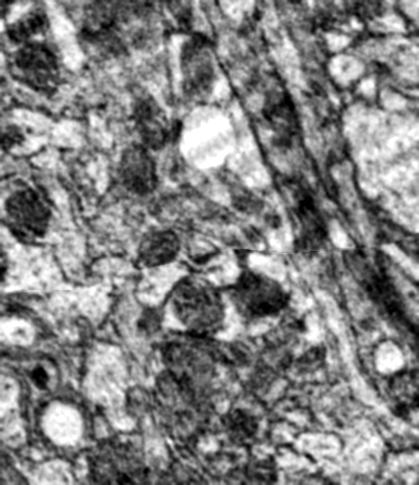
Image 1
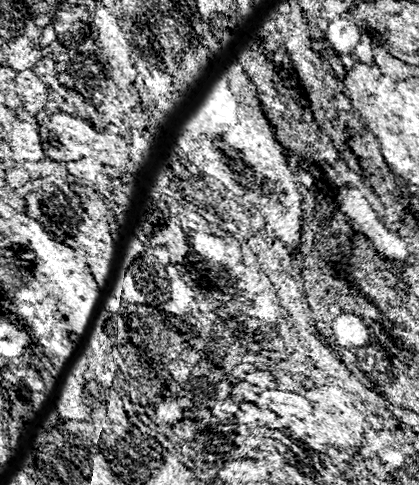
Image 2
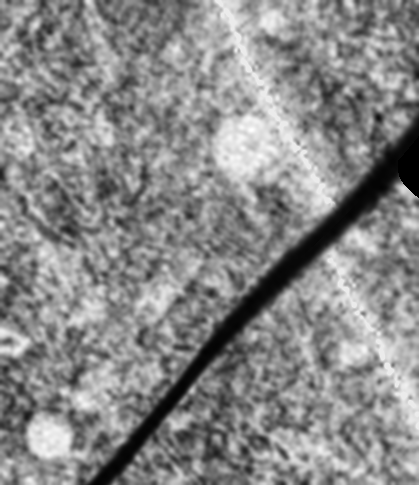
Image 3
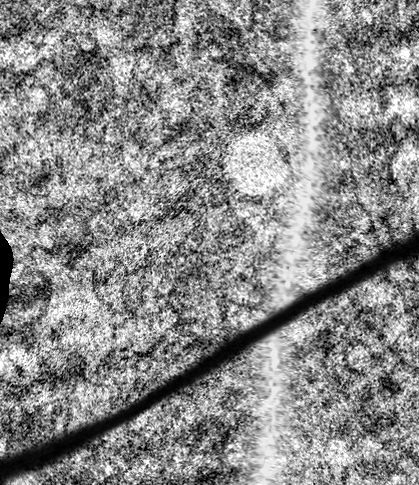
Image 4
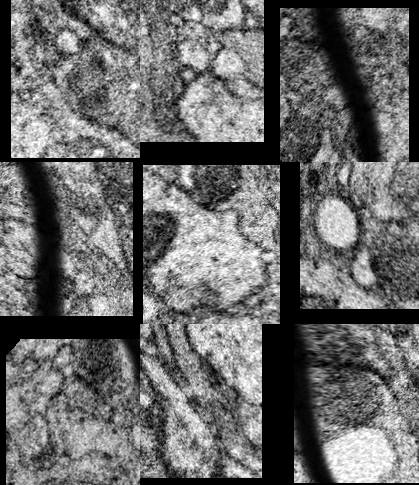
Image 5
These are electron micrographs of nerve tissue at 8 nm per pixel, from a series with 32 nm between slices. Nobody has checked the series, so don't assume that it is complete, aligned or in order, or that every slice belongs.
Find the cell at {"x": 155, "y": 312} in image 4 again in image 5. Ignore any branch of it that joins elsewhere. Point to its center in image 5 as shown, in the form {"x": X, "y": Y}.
{"x": 29, "y": 243}

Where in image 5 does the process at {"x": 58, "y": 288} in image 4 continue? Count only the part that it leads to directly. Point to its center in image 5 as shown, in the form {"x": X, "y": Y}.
{"x": 151, "y": 235}

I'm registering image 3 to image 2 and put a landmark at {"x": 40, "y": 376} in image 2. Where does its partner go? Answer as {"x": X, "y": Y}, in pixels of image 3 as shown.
{"x": 41, "y": 374}

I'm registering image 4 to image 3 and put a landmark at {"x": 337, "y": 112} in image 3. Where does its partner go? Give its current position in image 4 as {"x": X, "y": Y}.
{"x": 352, "y": 145}

